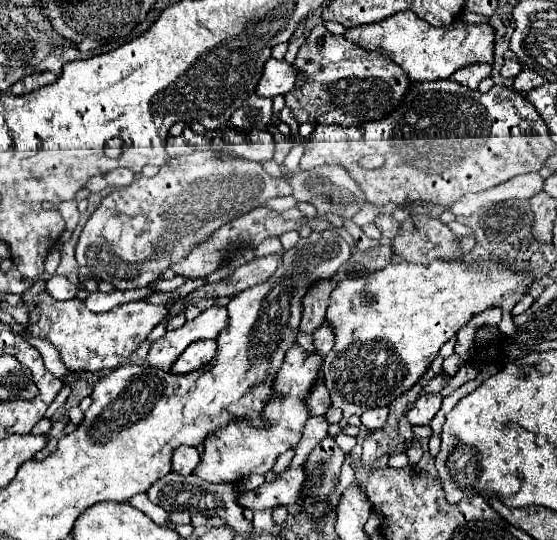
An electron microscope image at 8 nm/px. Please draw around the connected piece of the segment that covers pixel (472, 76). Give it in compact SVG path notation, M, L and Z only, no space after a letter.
M469 65L467 69L461 69L459 73L455 73L453 81L457 81L457 83L475 91L479 87L479 83L485 77L489 77L489 73L491 73L491 65Z

